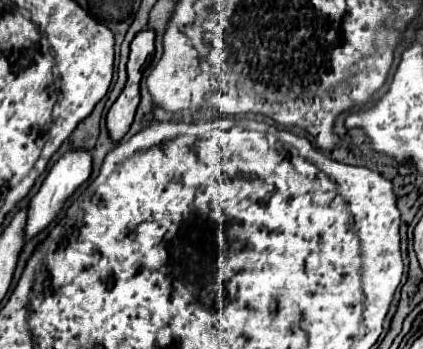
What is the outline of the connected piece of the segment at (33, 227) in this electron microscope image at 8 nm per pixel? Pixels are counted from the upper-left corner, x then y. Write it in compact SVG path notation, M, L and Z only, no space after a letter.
M72 149L68 153L64 153L54 167L50 169L48 177L44 179L40 191L30 199L30 207L28 207L28 223L26 223L26 239L38 235L42 229L46 229L50 225L50 221L56 219L56 215L60 213L64 201L80 187L88 181L92 173L92 153L86 149Z

